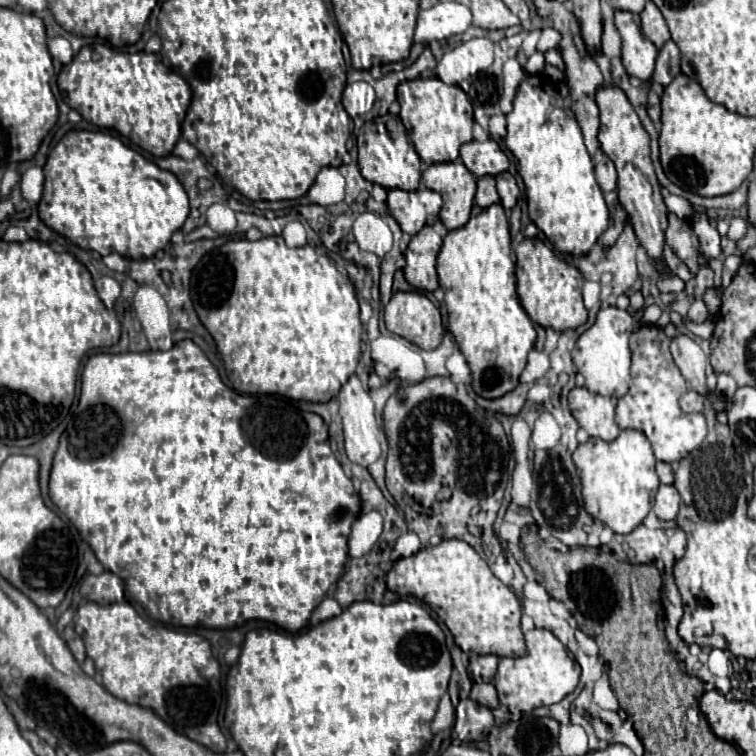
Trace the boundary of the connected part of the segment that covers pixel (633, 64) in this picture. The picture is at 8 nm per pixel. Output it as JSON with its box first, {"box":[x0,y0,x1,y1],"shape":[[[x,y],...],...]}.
{"box":[614,11,658,81],"shape":[[[614,11],[616,29],[622,37],[622,63],[630,77],[640,81],[650,81],[654,73],[654,61],[658,49],[648,41],[640,29],[640,17],[634,13]]]}

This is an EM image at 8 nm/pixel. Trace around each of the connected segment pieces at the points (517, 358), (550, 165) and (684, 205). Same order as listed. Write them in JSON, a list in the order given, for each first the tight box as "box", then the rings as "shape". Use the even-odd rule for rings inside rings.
[{"box":[436,203,536,399],"shape":[[[494,203],[488,209],[476,209],[464,227],[450,231],[438,253],[436,269],[440,289],[446,295],[448,331],[454,335],[472,369],[474,391],[486,399],[506,395],[518,385],[528,351],[536,341],[536,329],[518,301],[511,235],[504,207]]]},{"box":[504,75,610,257],"shape":[[[528,75],[516,91],[512,113],[508,113],[506,117],[508,117],[508,135],[504,143],[516,157],[518,173],[526,185],[530,219],[558,251],[570,253],[574,257],[586,255],[592,249],[592,245],[598,241],[598,237],[608,229],[610,217],[608,217],[608,207],[604,203],[604,193],[596,183],[594,165],[586,151],[582,131],[578,127],[574,113],[564,105],[562,97],[556,93],[556,89],[550,83],[546,83],[538,75]]]},{"box":[664,193,692,221],"shape":[[[668,193],[668,195],[664,197],[664,205],[666,205],[666,209],[668,209],[670,213],[674,213],[678,219],[688,221],[690,215],[692,215],[692,205],[690,205],[690,201],[686,201],[684,197],[670,195],[670,193]]]}]

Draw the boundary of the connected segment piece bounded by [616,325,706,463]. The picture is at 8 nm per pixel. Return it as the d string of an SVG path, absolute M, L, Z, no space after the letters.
M642 325L630 335L630 351L632 351L632 385L624 397L618 399L616 405L616 423L620 429L640 429L646 433L646 437L652 443L654 457L664 463L676 463L684 457L688 457L694 449L700 447L700 443L706 437L706 419L700 413L684 413L678 407L678 399L690 389L686 385L686 379L678 371L672 355L670 355L670 343L672 337L664 335L664 331L656 325Z

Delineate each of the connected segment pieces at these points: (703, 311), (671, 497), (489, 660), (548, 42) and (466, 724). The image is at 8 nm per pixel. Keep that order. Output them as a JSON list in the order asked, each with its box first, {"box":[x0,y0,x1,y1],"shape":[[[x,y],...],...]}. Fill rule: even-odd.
[{"box":[688,299,708,323],"shape":[[[694,299],[694,303],[690,305],[690,311],[688,311],[688,319],[694,323],[704,323],[708,319],[708,307],[702,299]]]},{"box":[654,485,680,521],"shape":[[[660,485],[656,497],[654,497],[654,513],[664,519],[672,521],[676,519],[680,509],[680,493],[676,491],[674,485]]]},{"box":[469,653,498,683],"shape":[[[470,653],[469,674],[475,683],[490,683],[496,675],[498,657],[496,655],[476,655]]]},{"box":[538,27,560,53],"shape":[[[544,27],[542,35],[540,35],[540,41],[538,41],[538,51],[546,53],[548,49],[556,49],[558,43],[560,43],[560,33],[552,27]]]},{"box":[454,699,494,741],"shape":[[[472,699],[460,700],[455,715],[454,732],[461,741],[482,741],[494,725],[492,710]]]}]

